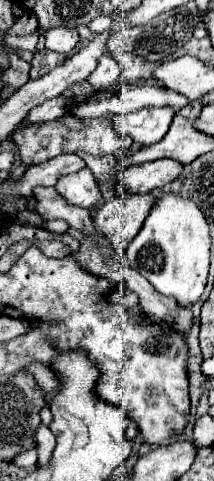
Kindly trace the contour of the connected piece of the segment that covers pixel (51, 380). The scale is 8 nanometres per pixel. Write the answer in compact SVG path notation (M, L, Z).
M40 363L31 364L31 366L28 368L28 372L34 376L38 386L40 386L40 388L46 394L45 401L50 407L50 402L52 402L54 392L60 388L60 384L58 384L54 374L48 367Z

